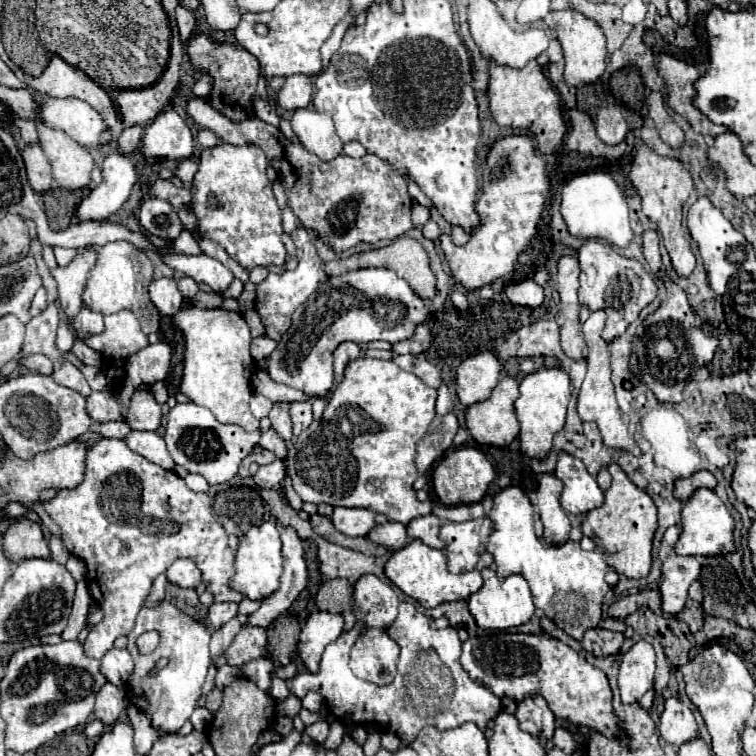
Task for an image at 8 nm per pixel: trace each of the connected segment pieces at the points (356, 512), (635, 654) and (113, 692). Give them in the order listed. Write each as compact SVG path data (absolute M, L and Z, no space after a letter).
M335 507L331 521L337 531L349 537L367 535L367 531L375 525L375 513L369 509L349 509L349 507Z
M639 639L623 655L619 665L619 691L621 703L637 703L651 687L655 673L655 651L651 643Z
M107 681L97 693L95 717L101 719L105 725L113 725L123 709L125 709L125 689L115 687Z

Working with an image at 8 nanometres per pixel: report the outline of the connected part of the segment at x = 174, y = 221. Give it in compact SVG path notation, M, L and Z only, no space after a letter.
M149 197L141 201L139 223L147 233L165 237L169 241L175 241L175 237L183 229L183 223L179 221L173 207L167 201L161 201L157 197Z

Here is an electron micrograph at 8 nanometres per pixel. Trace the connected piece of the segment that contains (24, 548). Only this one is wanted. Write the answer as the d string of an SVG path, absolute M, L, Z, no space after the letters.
M19 519L3 535L3 553L13 563L35 557L49 559L49 545L37 523Z

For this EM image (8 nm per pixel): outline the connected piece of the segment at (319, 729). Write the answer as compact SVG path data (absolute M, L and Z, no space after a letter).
M317 721L317 723L309 725L309 727L305 729L305 733L307 733L313 741L321 743L321 741L325 741L325 737L327 737L327 733L329 733L329 723L327 723L327 721Z

